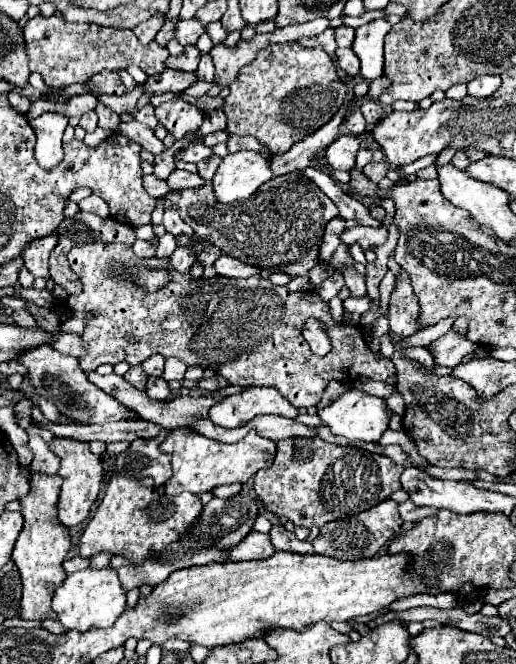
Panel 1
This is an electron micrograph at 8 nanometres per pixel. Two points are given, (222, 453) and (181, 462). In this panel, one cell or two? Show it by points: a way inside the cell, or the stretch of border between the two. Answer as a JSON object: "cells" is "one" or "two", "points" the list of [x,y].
{"cells":"one","points":[[201,469]]}

